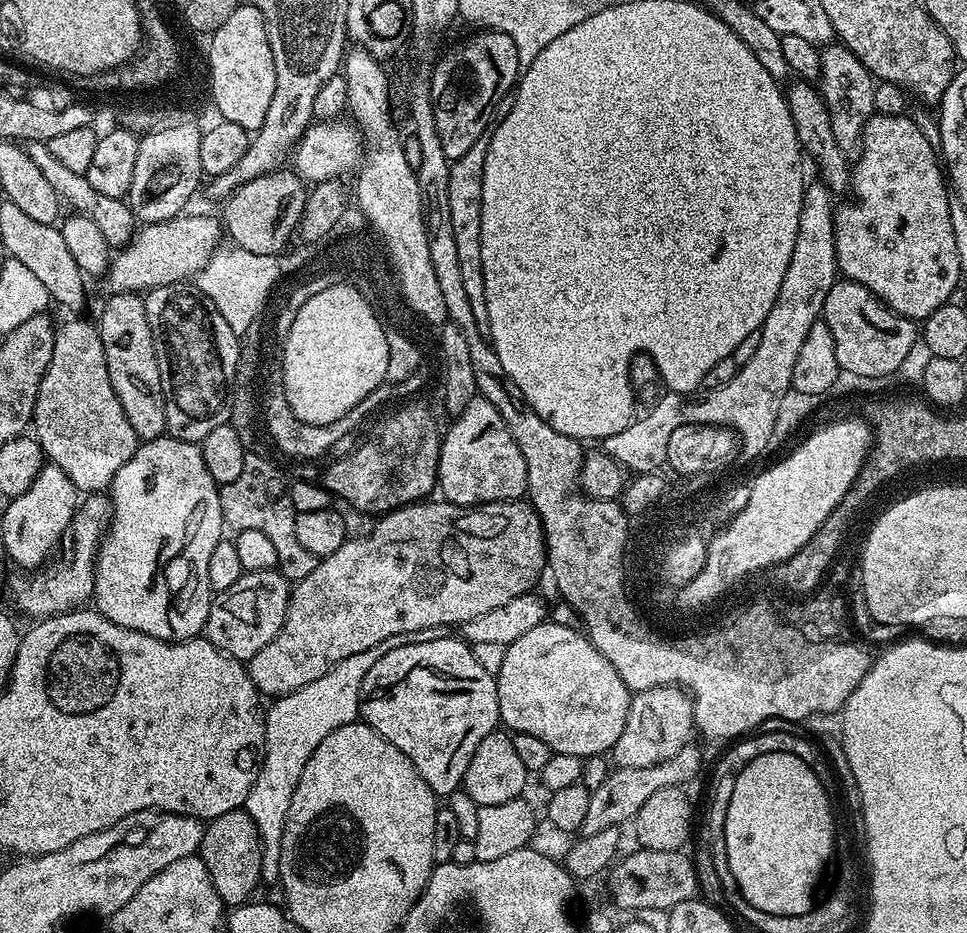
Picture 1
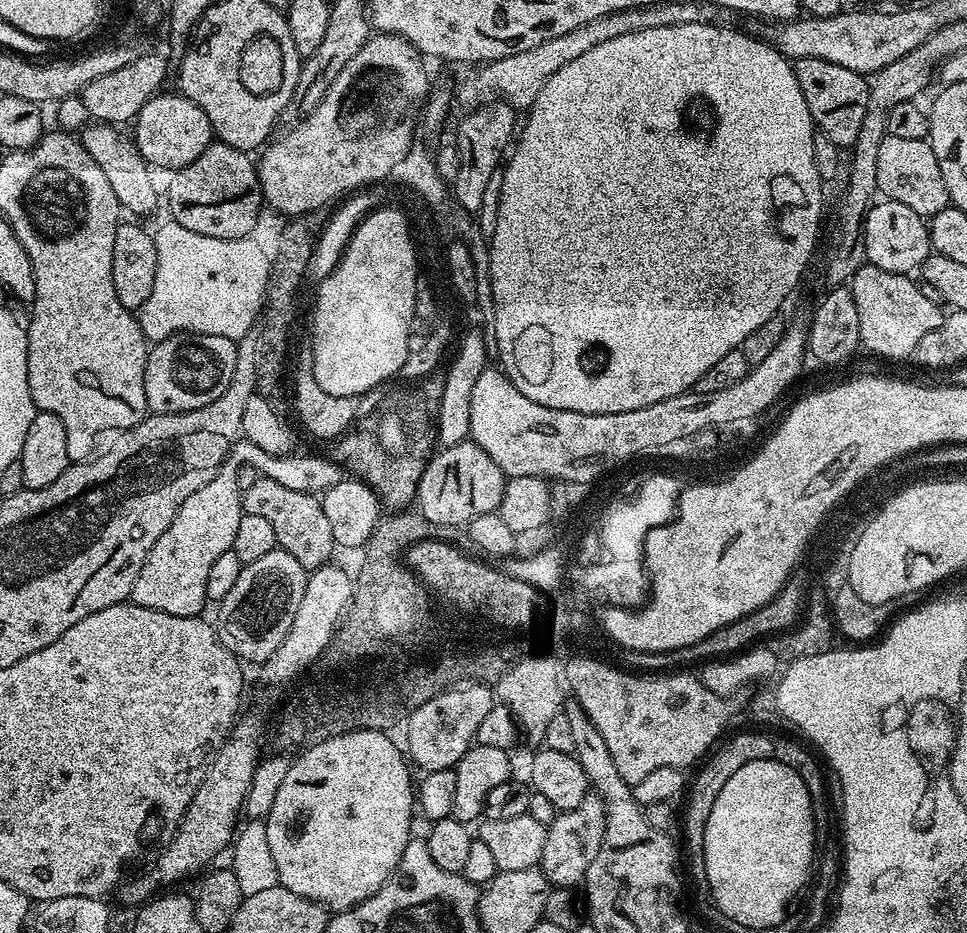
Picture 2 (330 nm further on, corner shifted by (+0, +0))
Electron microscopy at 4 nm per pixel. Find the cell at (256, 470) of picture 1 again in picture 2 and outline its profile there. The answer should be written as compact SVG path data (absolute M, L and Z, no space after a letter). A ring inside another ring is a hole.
M261 475L250 486L250 490L242 493L242 508L244 512L259 514L274 530L277 545L284 551L294 554L298 562L306 570L321 568L333 559L332 551L337 551L338 545L334 542L334 533L330 531L330 521L326 519L326 510L322 510L322 499L319 495L310 492L299 492L292 488L291 483L282 482L280 478L268 478Z

